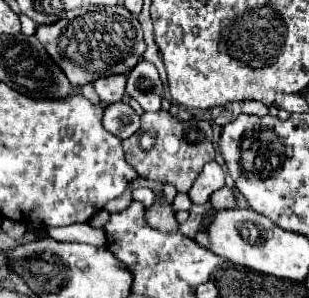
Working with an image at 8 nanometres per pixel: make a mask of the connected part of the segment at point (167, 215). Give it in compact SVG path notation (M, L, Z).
M157 193L157 201L151 209L145 211L145 221L157 229L157 231L177 231L179 229L179 223L175 221L175 211L173 207Z

